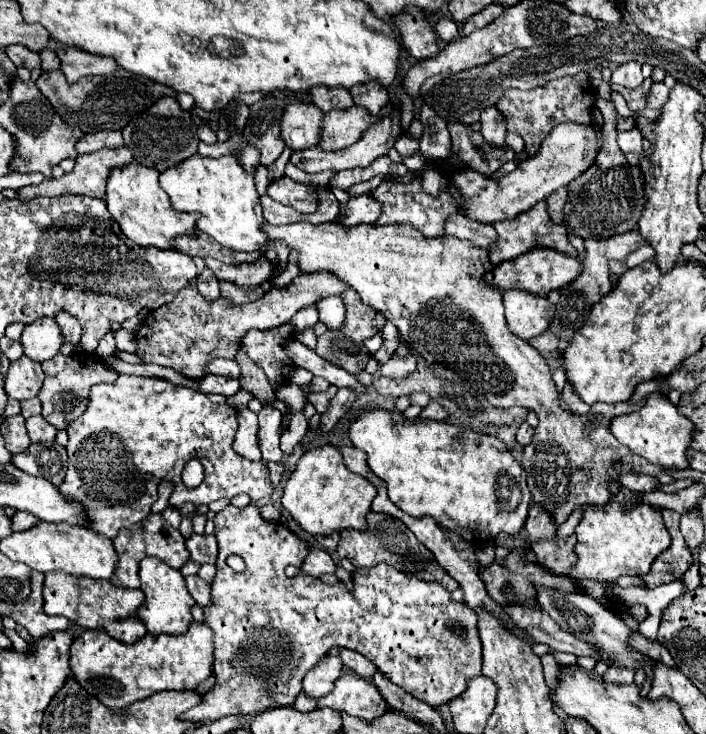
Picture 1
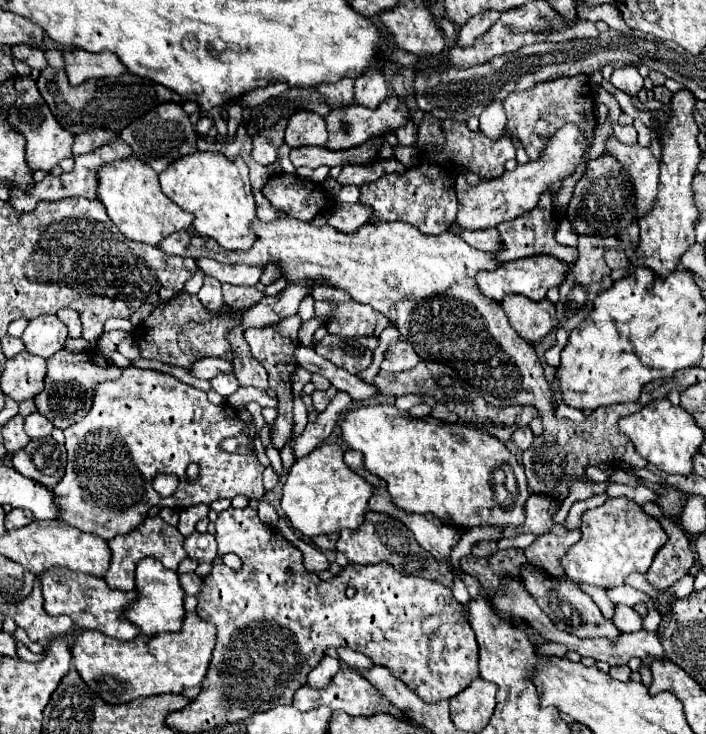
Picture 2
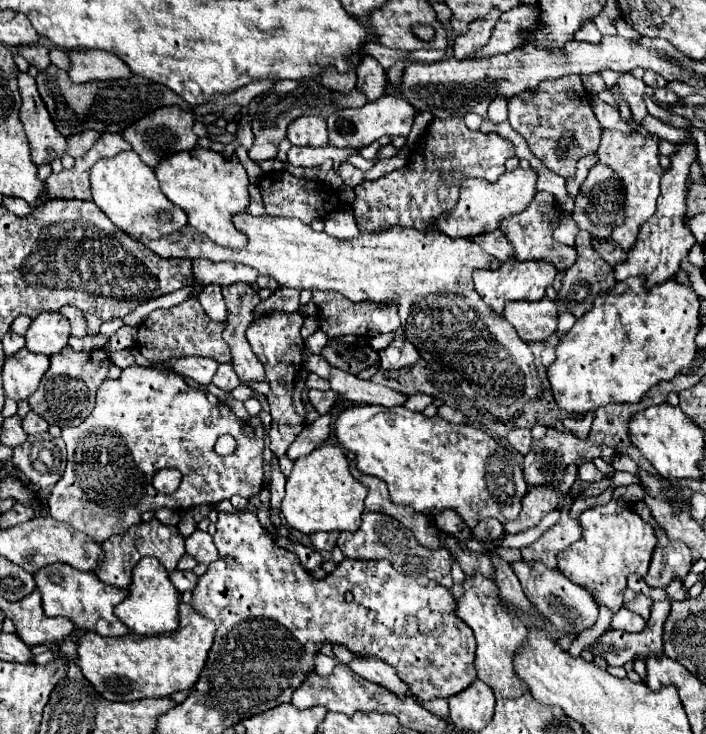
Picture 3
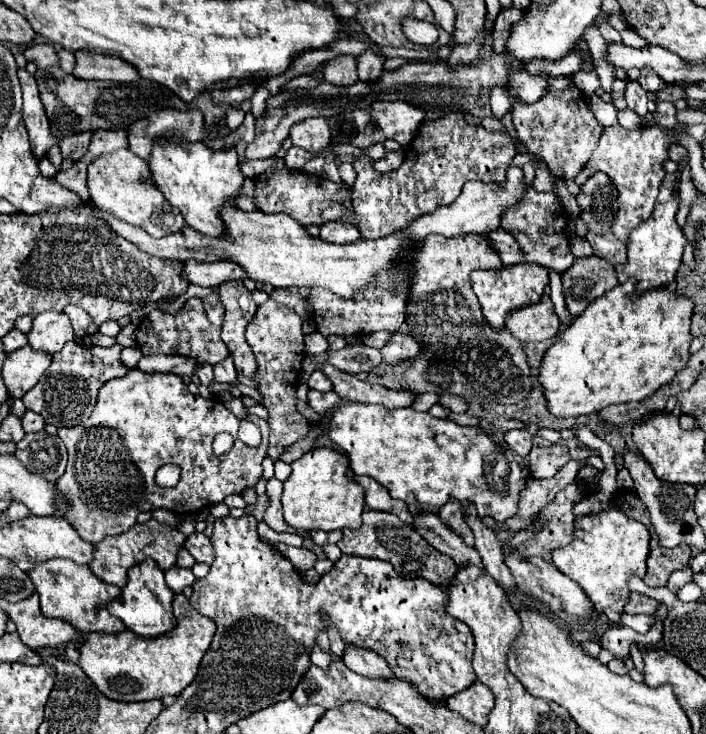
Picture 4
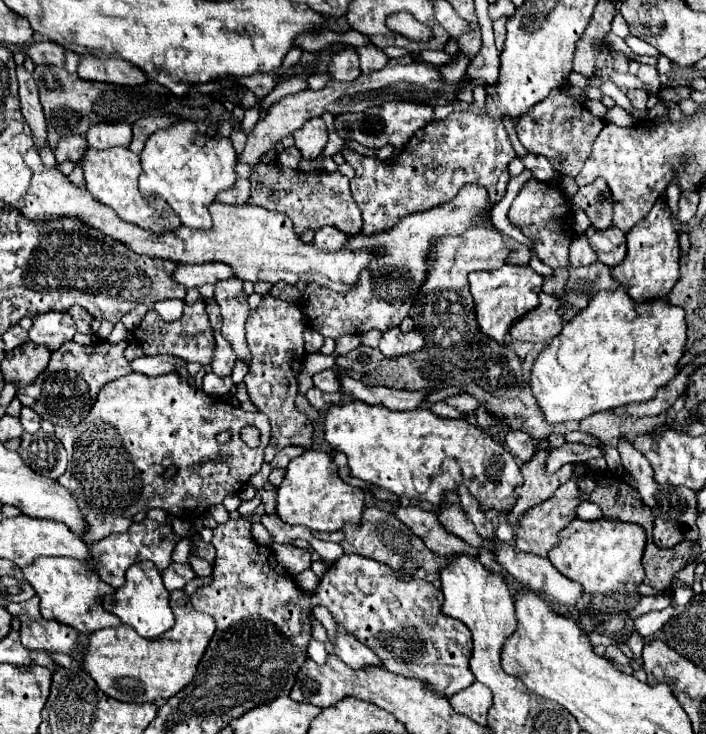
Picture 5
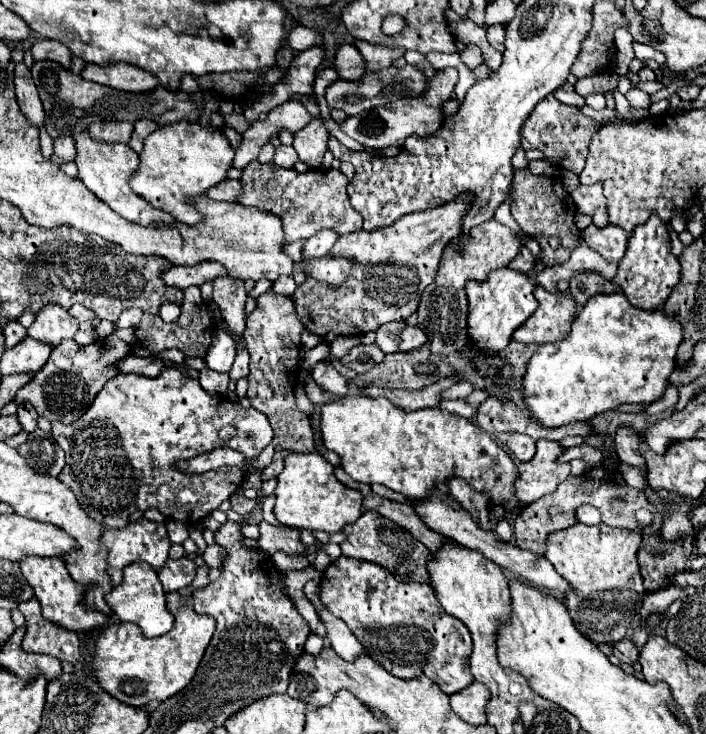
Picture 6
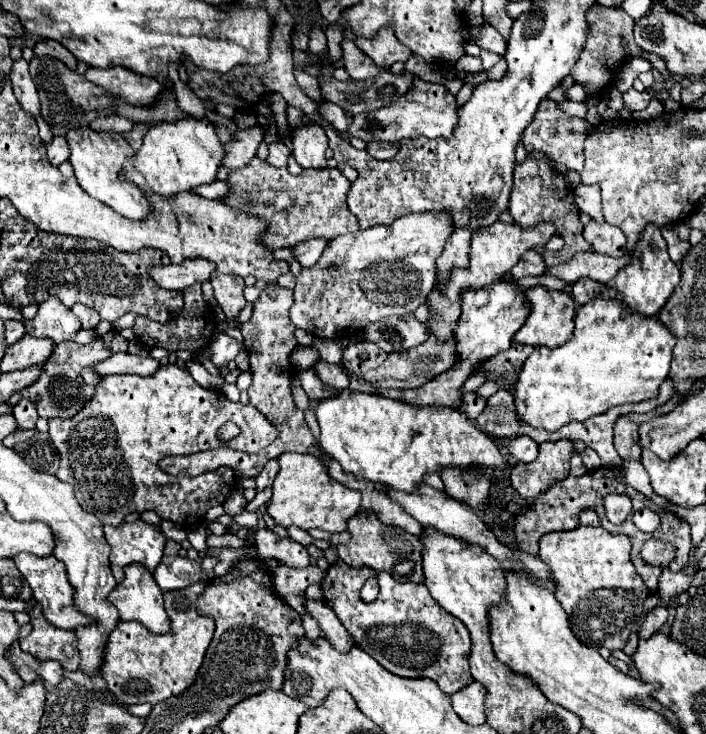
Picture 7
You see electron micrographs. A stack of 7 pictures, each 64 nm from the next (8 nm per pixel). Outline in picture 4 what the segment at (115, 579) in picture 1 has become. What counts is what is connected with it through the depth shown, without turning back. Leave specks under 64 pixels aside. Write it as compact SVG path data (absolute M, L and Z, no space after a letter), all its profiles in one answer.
M150 518L144 524L134 524L124 534L108 536L108 540L102 540L100 544L96 544L96 552L94 552L94 560L92 560L90 568L106 584L114 584L118 588L124 588L126 582L128 582L128 570L134 564L138 564L138 562L142 562L146 558L156 560L156 564L162 570L172 568L176 564L178 550L184 546L184 540L186 540L186 536L178 528L168 526L168 524L160 524L154 518Z

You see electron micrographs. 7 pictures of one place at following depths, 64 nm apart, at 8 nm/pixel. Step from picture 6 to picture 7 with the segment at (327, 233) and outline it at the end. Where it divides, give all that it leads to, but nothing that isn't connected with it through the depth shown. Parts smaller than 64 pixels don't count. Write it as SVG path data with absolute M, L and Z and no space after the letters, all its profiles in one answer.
M312 238L312 240L304 240L300 244L294 246L294 256L296 260L304 266L310 268L318 262L318 258L322 256L324 248L328 246L328 238Z

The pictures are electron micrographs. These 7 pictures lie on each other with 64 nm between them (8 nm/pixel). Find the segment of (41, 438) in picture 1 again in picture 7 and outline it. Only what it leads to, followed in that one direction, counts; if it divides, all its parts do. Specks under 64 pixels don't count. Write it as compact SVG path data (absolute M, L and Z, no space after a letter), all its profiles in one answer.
M20 400L16 406L14 406L14 418L18 422L18 426L22 430L32 430L36 426L36 420L38 420L38 414L36 414L36 406L30 402L30 400Z

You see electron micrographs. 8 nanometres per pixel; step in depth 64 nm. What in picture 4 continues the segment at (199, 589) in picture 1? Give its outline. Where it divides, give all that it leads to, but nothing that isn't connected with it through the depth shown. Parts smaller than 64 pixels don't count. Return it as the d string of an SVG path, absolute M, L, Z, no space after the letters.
M174 566L174 568L170 568L170 570L166 572L166 584L168 584L176 594L180 594L186 586L192 586L194 580L196 580L196 576L194 576L192 570L188 570L188 568L178 568L178 566Z

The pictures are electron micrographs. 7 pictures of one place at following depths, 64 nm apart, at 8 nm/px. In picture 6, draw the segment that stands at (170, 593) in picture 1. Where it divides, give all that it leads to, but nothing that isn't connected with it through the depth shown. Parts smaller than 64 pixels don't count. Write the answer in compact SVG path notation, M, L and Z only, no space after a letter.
M136 562L136 564L130 564L128 568L124 568L122 584L112 588L112 592L108 592L104 598L120 622L132 622L132 624L140 626L140 630L146 638L162 636L162 634L170 632L170 628L174 626L174 616L166 608L166 592L162 588L154 568L150 568L150 564L146 564L146 562Z

